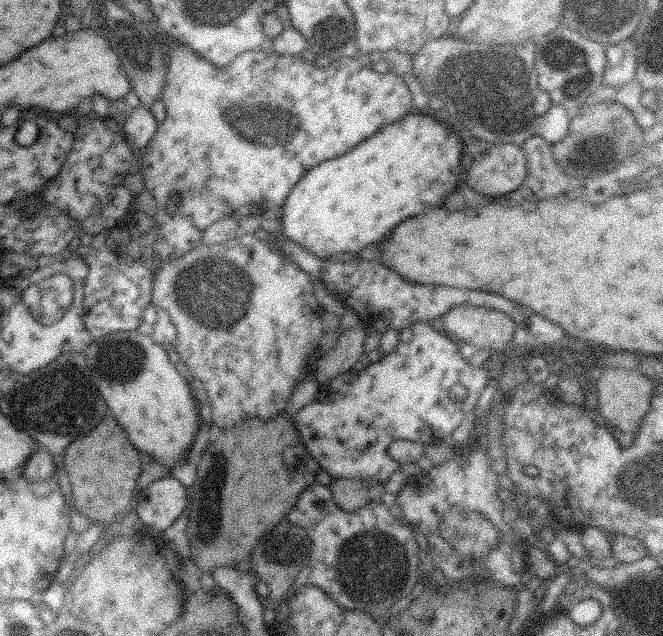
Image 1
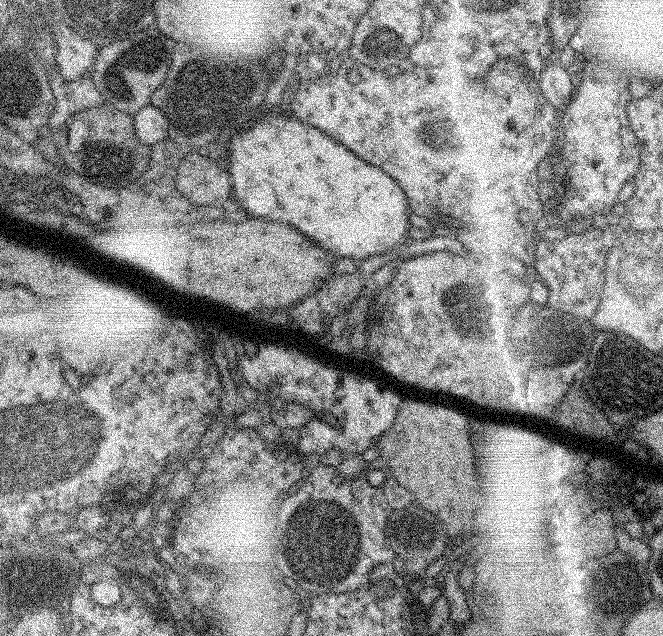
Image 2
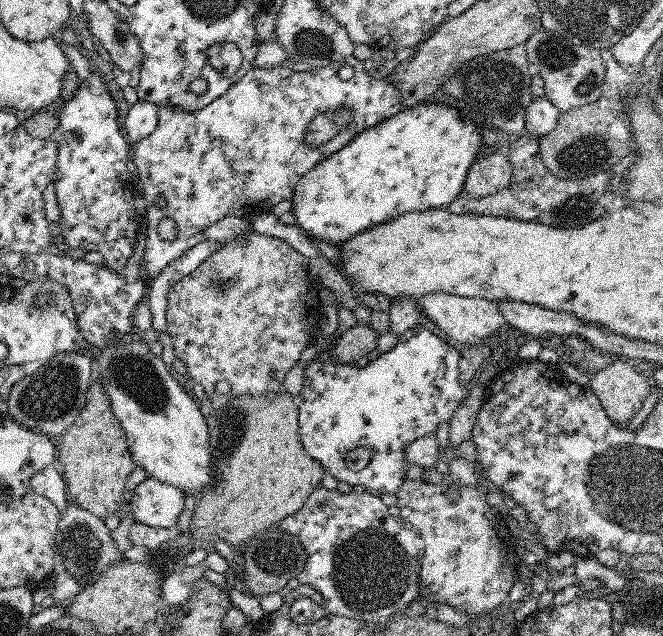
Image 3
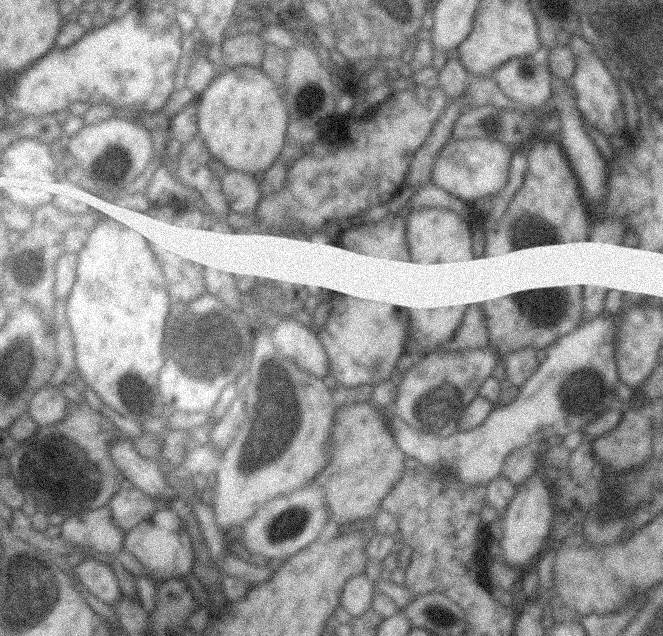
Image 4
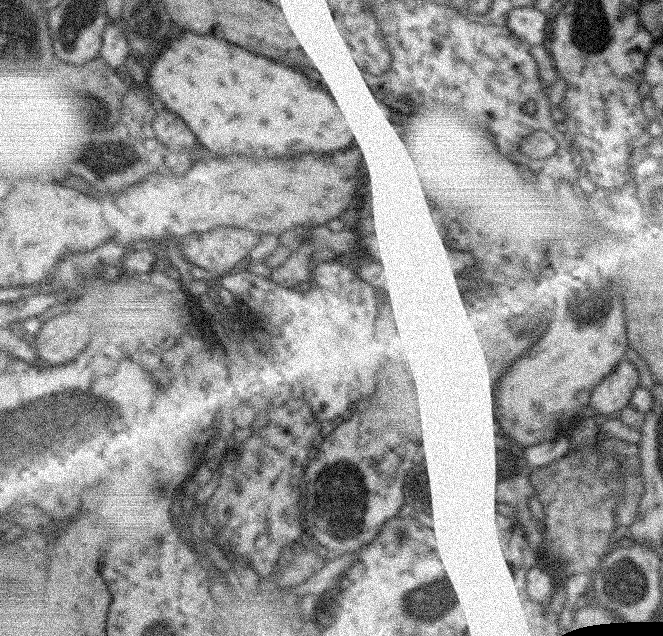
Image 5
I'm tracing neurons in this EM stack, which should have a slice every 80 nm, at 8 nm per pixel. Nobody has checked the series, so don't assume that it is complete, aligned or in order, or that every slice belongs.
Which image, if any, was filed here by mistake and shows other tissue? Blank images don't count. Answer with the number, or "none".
4

